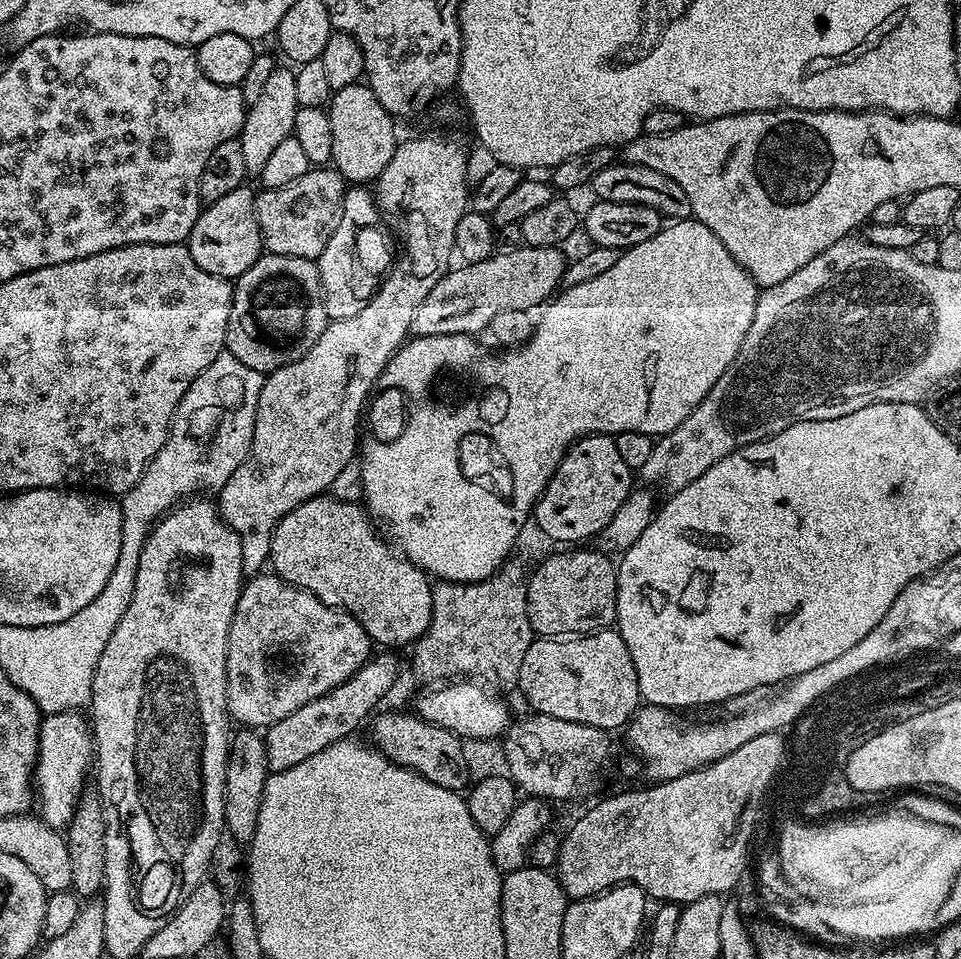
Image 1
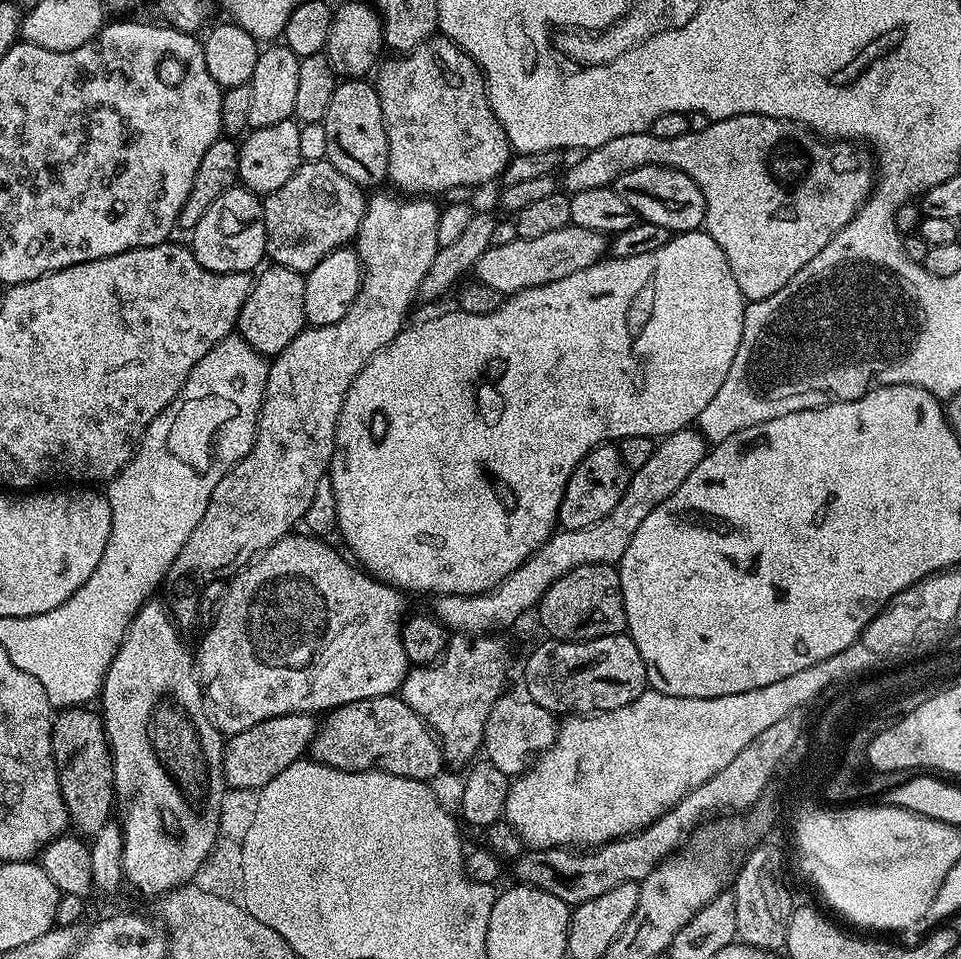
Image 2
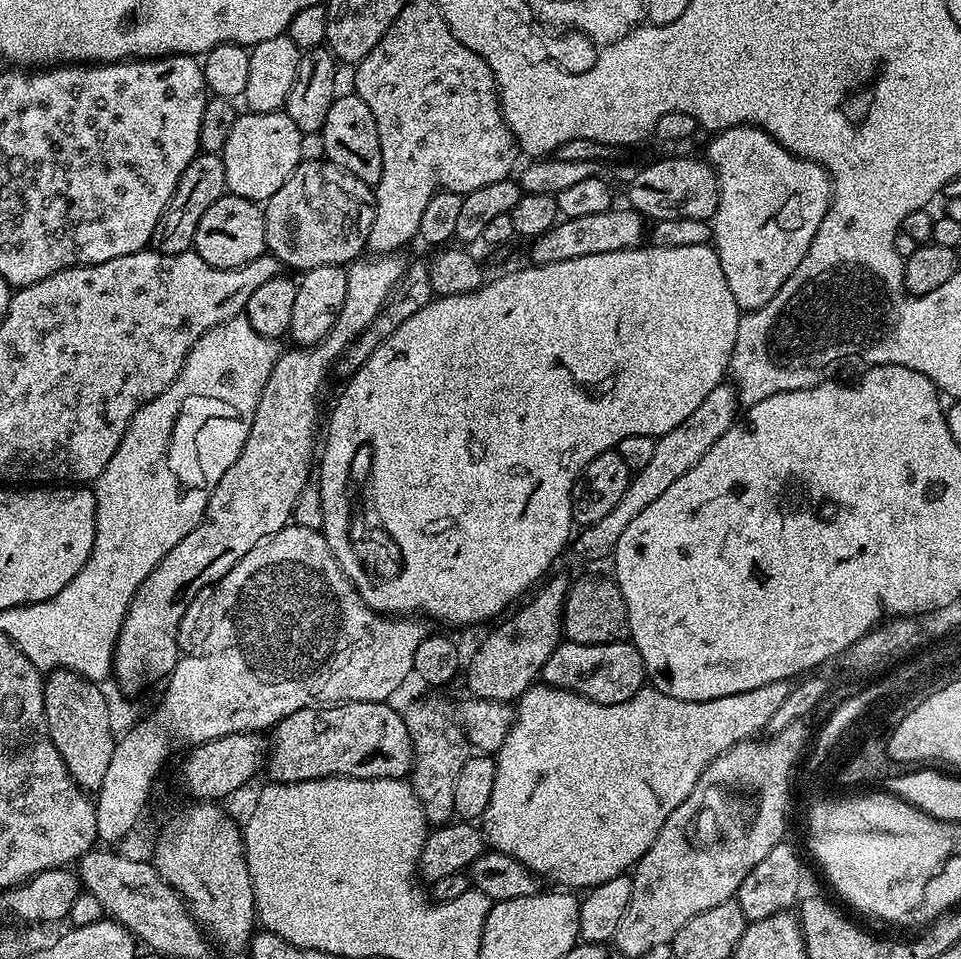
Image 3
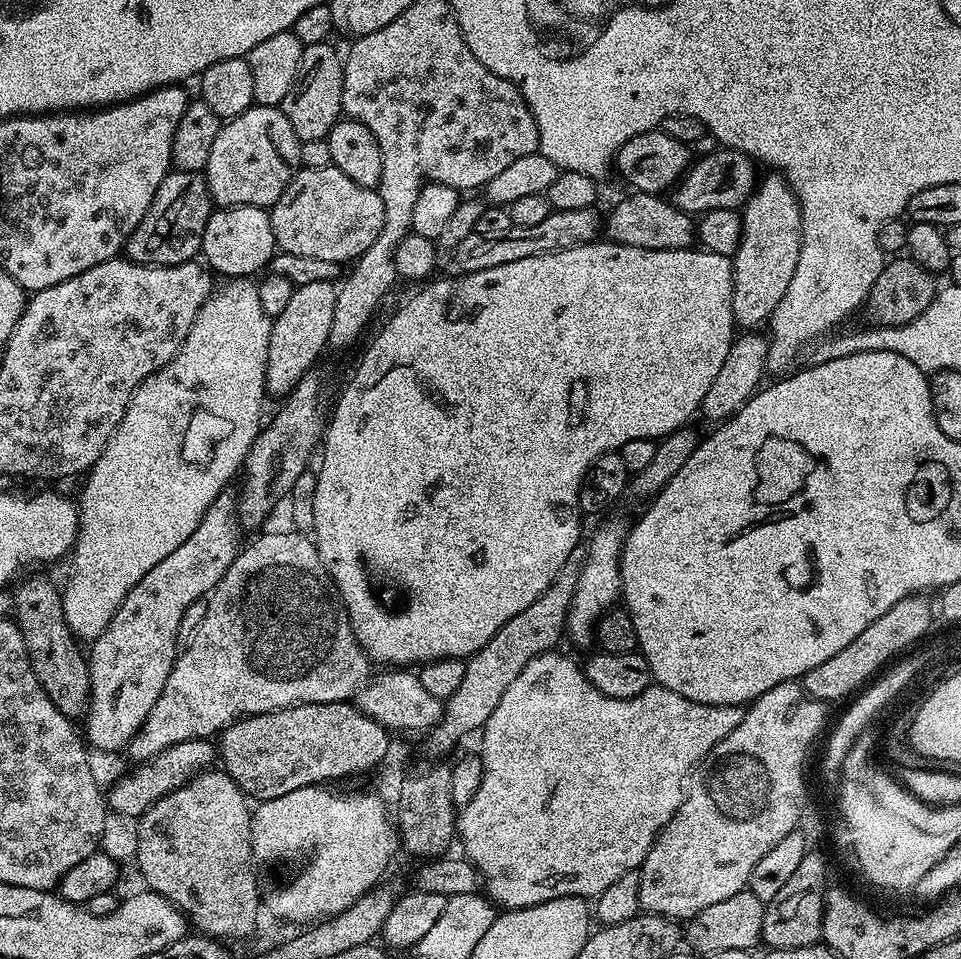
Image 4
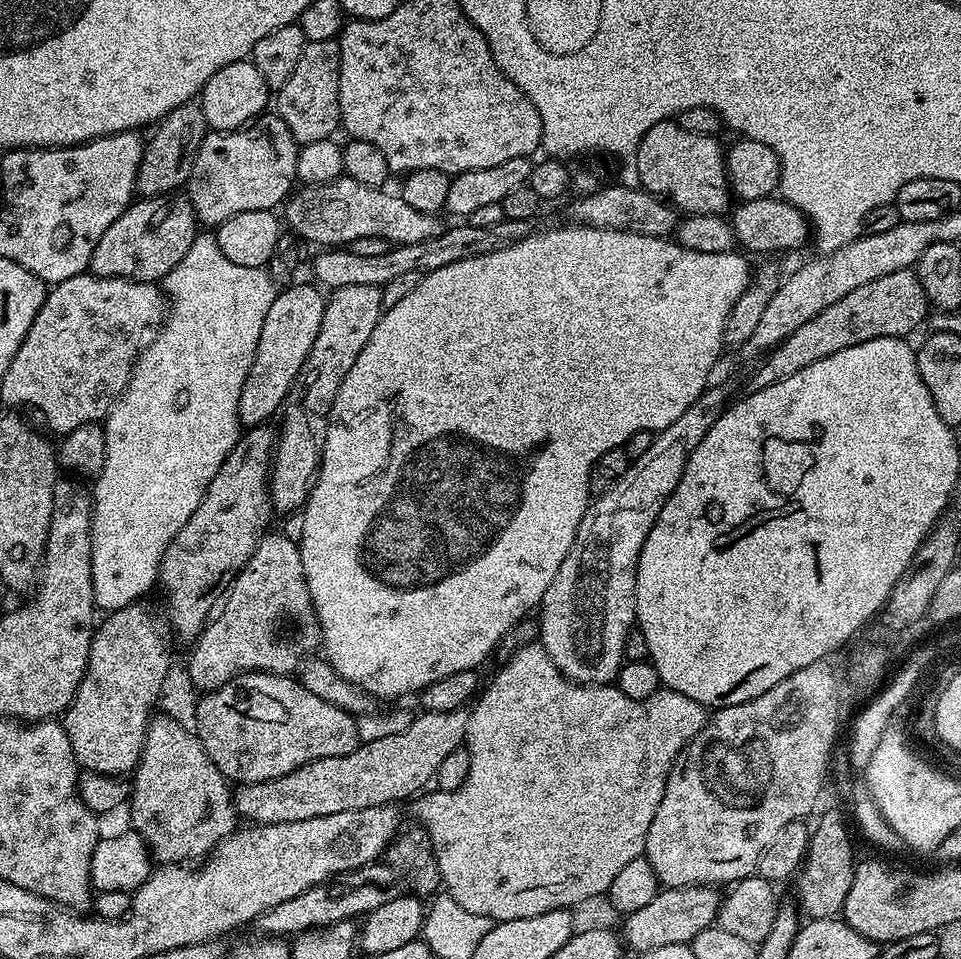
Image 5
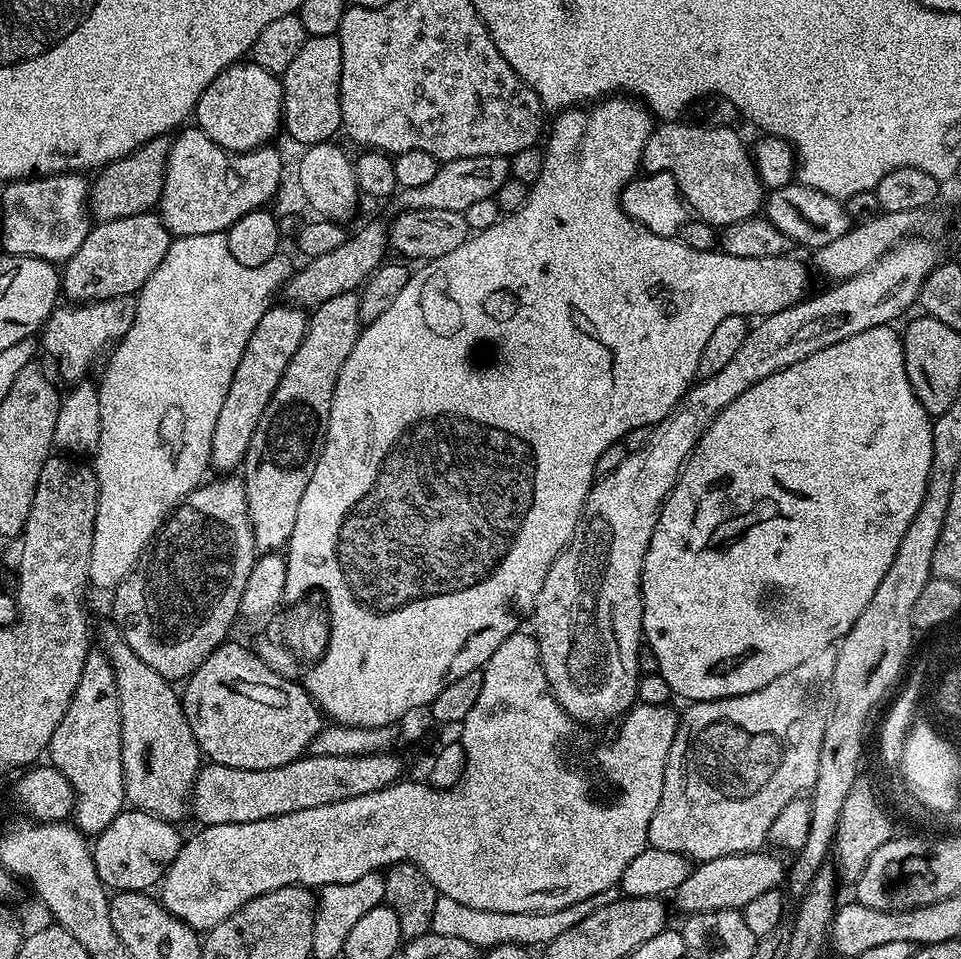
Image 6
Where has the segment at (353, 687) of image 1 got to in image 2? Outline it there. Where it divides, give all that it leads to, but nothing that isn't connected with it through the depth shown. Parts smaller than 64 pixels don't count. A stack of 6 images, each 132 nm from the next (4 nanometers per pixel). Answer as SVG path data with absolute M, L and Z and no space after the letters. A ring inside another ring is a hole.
M295 712L285 716L275 716L250 730L235 733L224 745L224 783L229 789L262 789L270 778L278 778L286 766L301 759L311 749L312 741L318 733L317 717L312 714Z

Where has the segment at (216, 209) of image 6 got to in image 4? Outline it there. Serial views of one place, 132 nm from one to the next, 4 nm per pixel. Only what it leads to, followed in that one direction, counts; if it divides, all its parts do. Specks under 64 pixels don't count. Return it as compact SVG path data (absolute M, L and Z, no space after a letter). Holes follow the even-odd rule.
M253 106L233 120L221 123L218 138L214 138L214 147L210 149L210 162L206 162L203 171L213 205L271 209L301 167L301 143L279 107Z

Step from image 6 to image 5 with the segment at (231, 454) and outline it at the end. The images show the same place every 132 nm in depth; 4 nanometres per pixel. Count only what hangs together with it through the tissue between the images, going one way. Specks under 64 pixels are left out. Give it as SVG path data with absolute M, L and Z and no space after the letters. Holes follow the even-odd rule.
M293 282L281 287L274 302L270 302L266 322L262 322L262 334L258 334L258 350L254 354L254 366L250 366L250 374L246 374L246 382L242 382L242 398L238 398L238 418L245 429L267 425L271 421L268 419L283 409L290 386L294 378L298 378L298 370L302 370L302 362L306 362L306 354L310 354L314 338L318 338L318 326L322 326L325 299L325 293L315 283Z

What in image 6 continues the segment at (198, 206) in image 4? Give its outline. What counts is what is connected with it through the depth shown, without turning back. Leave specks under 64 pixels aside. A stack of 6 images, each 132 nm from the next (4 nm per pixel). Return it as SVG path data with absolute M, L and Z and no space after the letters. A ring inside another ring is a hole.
M155 211L134 214L130 218L106 220L89 227L86 242L64 261L60 286L65 301L90 304L93 300L135 297L140 288L158 270L166 250L170 250L173 235L160 221Z

